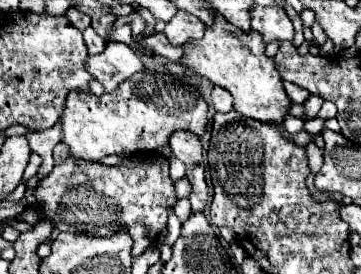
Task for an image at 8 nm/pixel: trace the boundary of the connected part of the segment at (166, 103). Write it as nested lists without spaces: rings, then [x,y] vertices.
[[[145,69],[135,73],[133,79],[123,81],[113,93],[103,93],[101,97],[71,91],[57,123],[61,125],[61,143],[67,145],[69,155],[75,161],[99,161],[111,153],[155,151],[161,145],[167,145],[169,135],[177,129],[201,135],[209,123],[207,109],[209,105],[205,99],[183,79],[173,77],[167,71]]]

